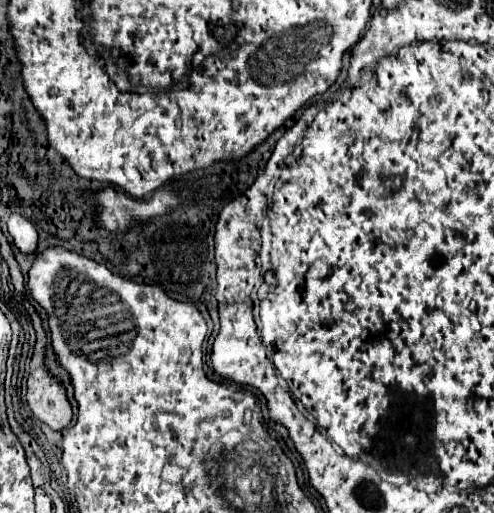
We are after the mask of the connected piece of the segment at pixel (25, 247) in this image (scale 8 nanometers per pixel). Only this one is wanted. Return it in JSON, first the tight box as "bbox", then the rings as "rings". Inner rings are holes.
{"bbox":[7,214,37,254],"rings":[[[11,214],[9,220],[7,220],[7,228],[9,228],[9,234],[13,238],[13,244],[21,252],[25,252],[25,254],[35,252],[35,248],[37,248],[37,230],[27,218],[23,218],[21,214]]]}

